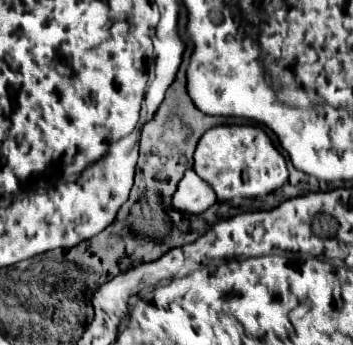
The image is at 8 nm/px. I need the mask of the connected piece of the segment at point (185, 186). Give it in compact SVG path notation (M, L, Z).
M189 169L185 173L185 177L179 181L177 191L173 193L171 205L185 213L203 213L215 201L217 199L215 199L213 189L209 185L205 185L205 181L193 169Z

